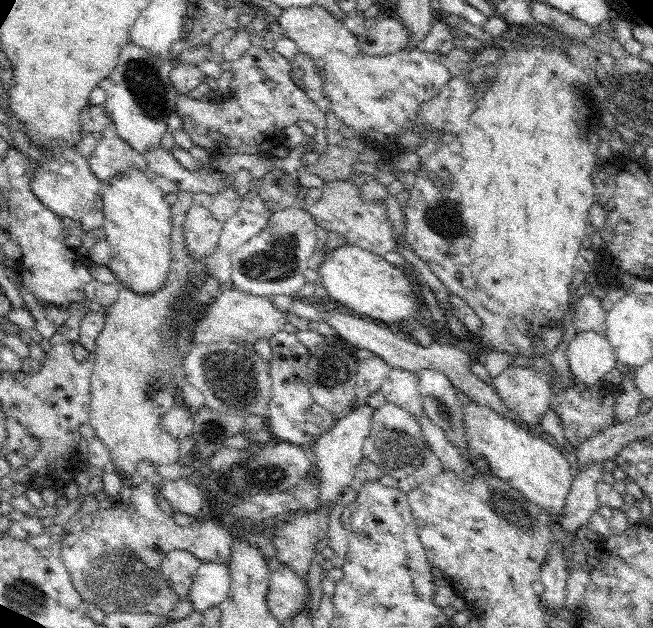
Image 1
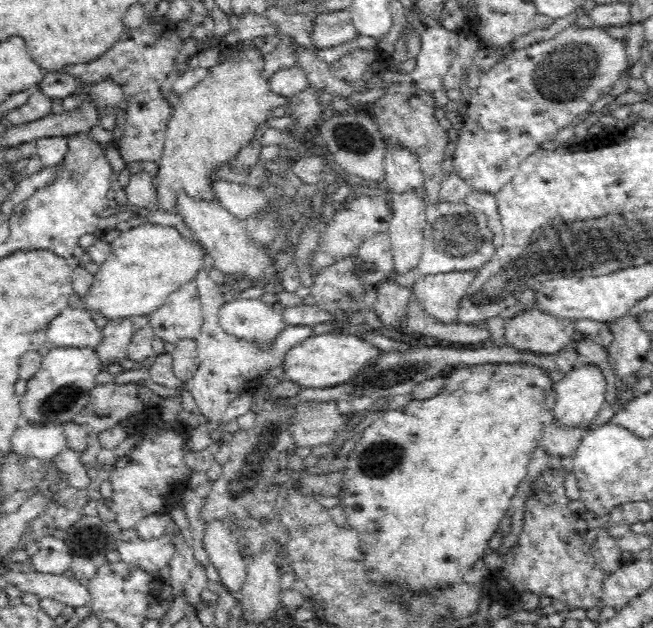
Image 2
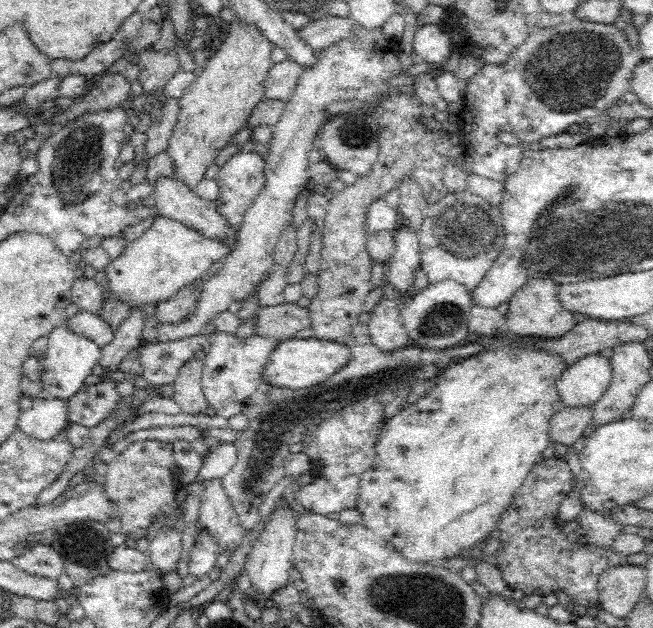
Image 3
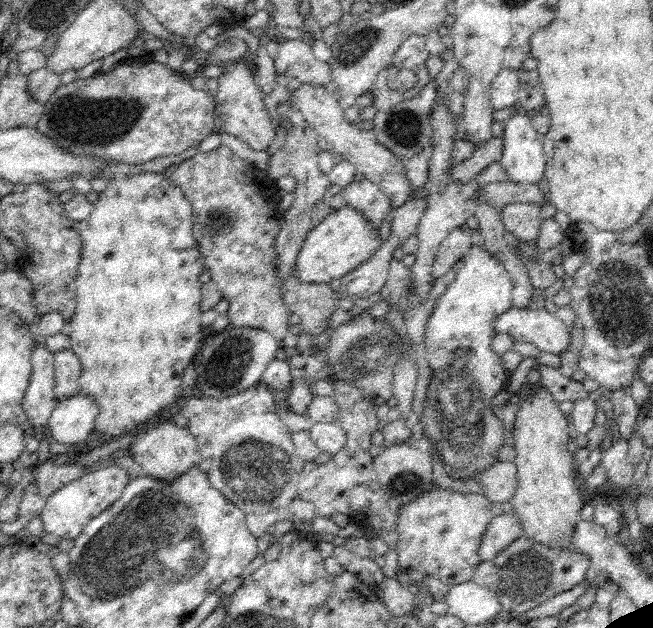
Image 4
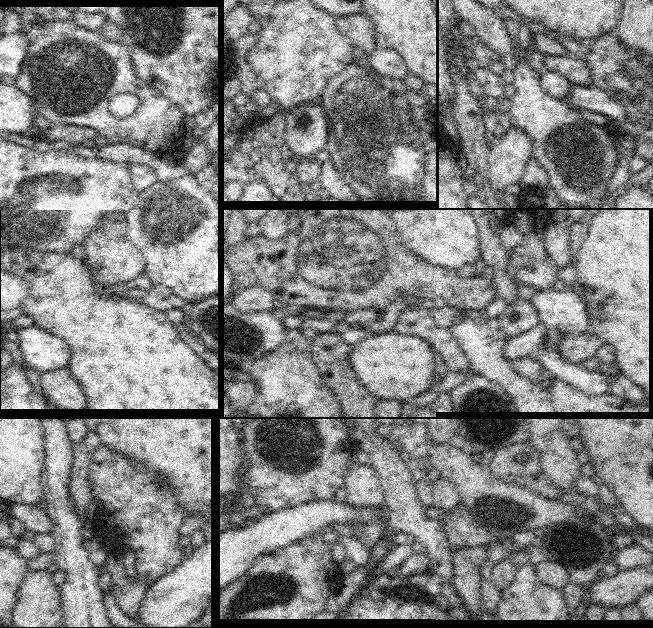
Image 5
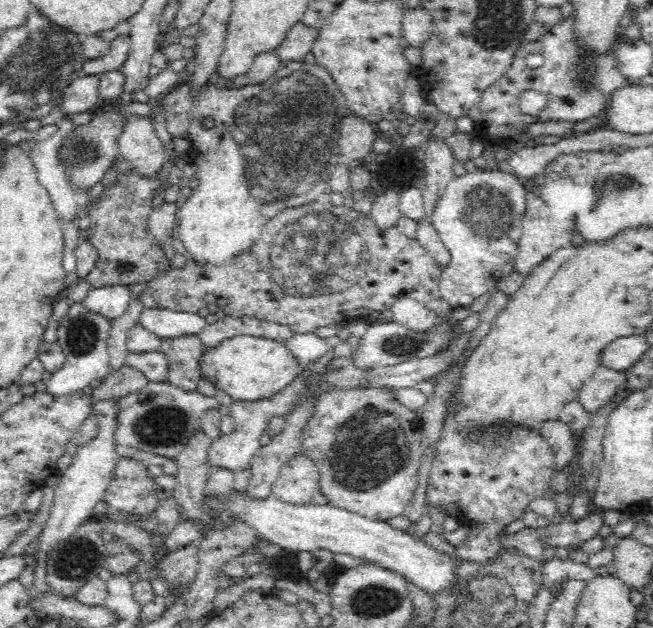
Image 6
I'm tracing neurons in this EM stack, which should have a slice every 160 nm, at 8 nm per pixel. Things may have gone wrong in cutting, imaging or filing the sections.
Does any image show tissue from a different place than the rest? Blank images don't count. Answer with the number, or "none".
none

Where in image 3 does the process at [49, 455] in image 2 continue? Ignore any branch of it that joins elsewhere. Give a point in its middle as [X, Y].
[48, 417]

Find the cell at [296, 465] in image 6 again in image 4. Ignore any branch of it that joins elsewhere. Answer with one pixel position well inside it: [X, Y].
[241, 112]

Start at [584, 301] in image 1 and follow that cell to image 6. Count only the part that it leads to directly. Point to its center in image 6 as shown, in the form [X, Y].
[606, 384]

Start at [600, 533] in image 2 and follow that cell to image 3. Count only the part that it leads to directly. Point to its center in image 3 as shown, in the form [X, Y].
[599, 529]

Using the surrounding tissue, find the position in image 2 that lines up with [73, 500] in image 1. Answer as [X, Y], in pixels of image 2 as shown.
[211, 22]

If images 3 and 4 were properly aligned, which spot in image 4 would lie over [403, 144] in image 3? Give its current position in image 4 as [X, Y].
[358, 498]

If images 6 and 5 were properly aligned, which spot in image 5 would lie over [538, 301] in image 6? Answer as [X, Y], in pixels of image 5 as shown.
[115, 291]

